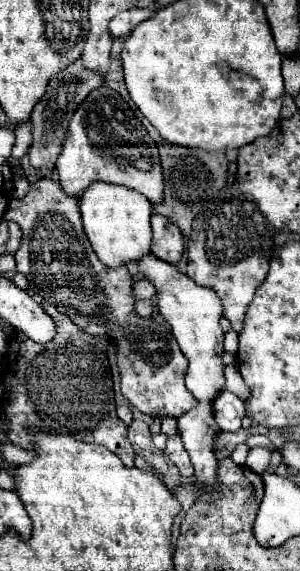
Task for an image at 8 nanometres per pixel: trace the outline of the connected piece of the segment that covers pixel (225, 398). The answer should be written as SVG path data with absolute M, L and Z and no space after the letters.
M223 390L213 400L211 406L213 406L213 418L223 432L233 432L233 430L241 428L241 420L245 416L245 406L243 406L241 398Z

